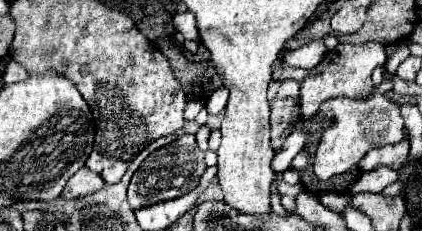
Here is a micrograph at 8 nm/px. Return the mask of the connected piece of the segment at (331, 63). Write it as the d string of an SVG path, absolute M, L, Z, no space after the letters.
M366 42L362 46L354 44L338 44L334 50L326 52L322 62L308 72L304 82L300 84L300 112L304 118L312 118L320 104L332 96L346 98L366 98L374 92L372 70L376 64L384 64L384 46L380 42Z

